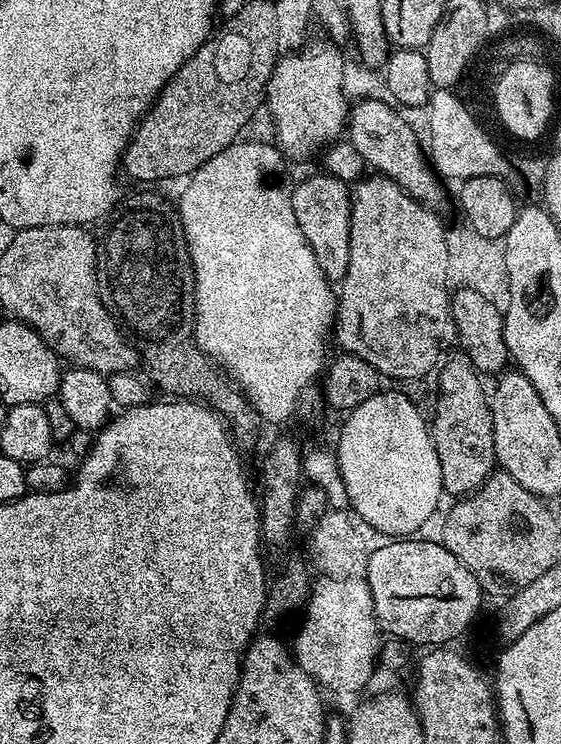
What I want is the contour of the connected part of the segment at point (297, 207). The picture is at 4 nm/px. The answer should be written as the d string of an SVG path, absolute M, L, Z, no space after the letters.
M319 172L296 184L292 189L291 205L308 245L314 250L319 269L329 283L343 280L350 260L349 210L351 191L347 183L327 172Z

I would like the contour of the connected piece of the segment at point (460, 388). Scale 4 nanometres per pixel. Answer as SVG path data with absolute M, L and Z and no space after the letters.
M458 356L444 366L442 364L439 372L439 397L434 414L430 416L429 432L438 451L445 493L449 497L460 498L476 491L494 470L496 451L492 409L479 373L465 357Z

